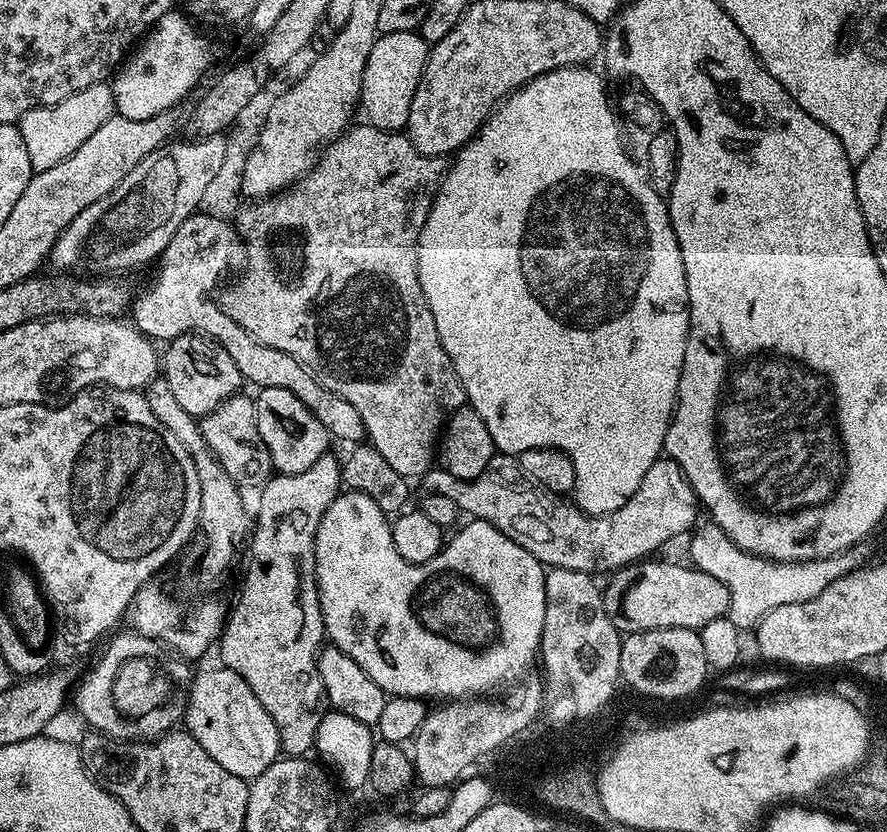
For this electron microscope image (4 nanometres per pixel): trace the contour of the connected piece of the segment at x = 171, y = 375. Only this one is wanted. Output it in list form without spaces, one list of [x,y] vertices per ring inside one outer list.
[[[187,332],[178,338],[167,341],[162,352],[162,378],[170,382],[170,390],[178,406],[186,410],[186,414],[203,418],[219,406],[223,400],[237,395],[241,391],[242,377],[238,366],[234,366],[234,358],[222,350],[217,340],[202,336],[198,332]]]

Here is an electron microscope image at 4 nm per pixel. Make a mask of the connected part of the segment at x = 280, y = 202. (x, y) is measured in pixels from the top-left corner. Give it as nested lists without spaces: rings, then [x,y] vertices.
[[[367,122],[358,124],[349,127],[343,136],[337,136],[327,145],[319,153],[315,168],[311,168],[292,187],[285,188],[271,198],[249,203],[249,208],[244,206],[236,212],[234,229],[242,248],[244,244],[244,269],[224,293],[219,293],[218,303],[220,309],[234,322],[238,322],[238,326],[242,326],[242,330],[246,330],[246,334],[250,334],[259,344],[290,354],[290,358],[311,372],[314,379],[326,386],[326,390],[346,398],[346,402],[350,402],[350,406],[354,406],[362,418],[367,443],[382,454],[398,474],[407,478],[423,478],[428,469],[433,467],[438,441],[448,417],[466,404],[464,387],[442,346],[442,338],[438,338],[438,326],[434,326],[434,314],[430,314],[426,294],[422,294],[416,253],[420,231],[430,214],[449,161],[442,156],[424,156],[410,143],[407,135],[400,132],[383,132]]]

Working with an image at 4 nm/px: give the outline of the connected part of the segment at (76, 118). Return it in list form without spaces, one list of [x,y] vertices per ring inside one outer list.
[[[101,82],[94,86],[86,86],[86,90],[78,90],[78,94],[70,94],[70,98],[62,98],[54,106],[30,110],[18,121],[22,134],[22,142],[26,142],[26,154],[30,154],[30,162],[36,172],[50,170],[50,166],[58,166],[66,158],[102,126],[116,112],[116,103],[111,83]]]

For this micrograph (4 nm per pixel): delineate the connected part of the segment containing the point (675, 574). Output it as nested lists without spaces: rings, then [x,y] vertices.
[[[648,558],[643,562],[617,568],[603,585],[606,618],[614,622],[621,634],[662,630],[663,628],[694,628],[714,622],[714,618],[728,615],[731,606],[730,590],[717,578],[702,570],[684,564],[667,564],[660,558]]]

